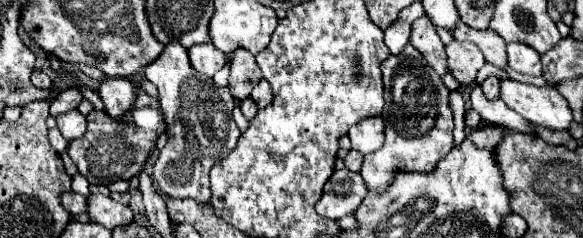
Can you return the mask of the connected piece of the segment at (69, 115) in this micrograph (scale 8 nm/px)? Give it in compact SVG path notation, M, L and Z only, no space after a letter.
M70 110L66 114L56 116L56 124L68 142L82 138L86 132L86 116L82 116L78 110Z

